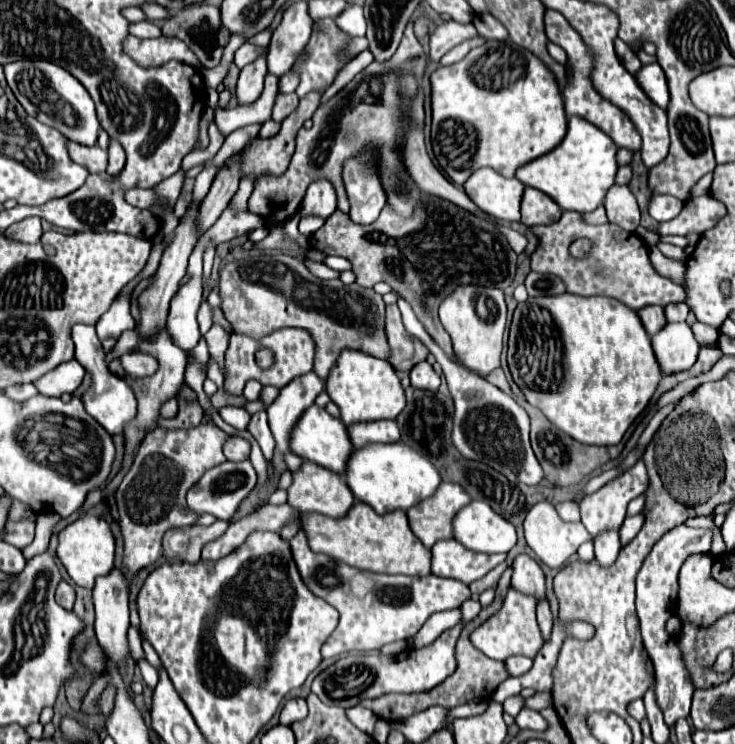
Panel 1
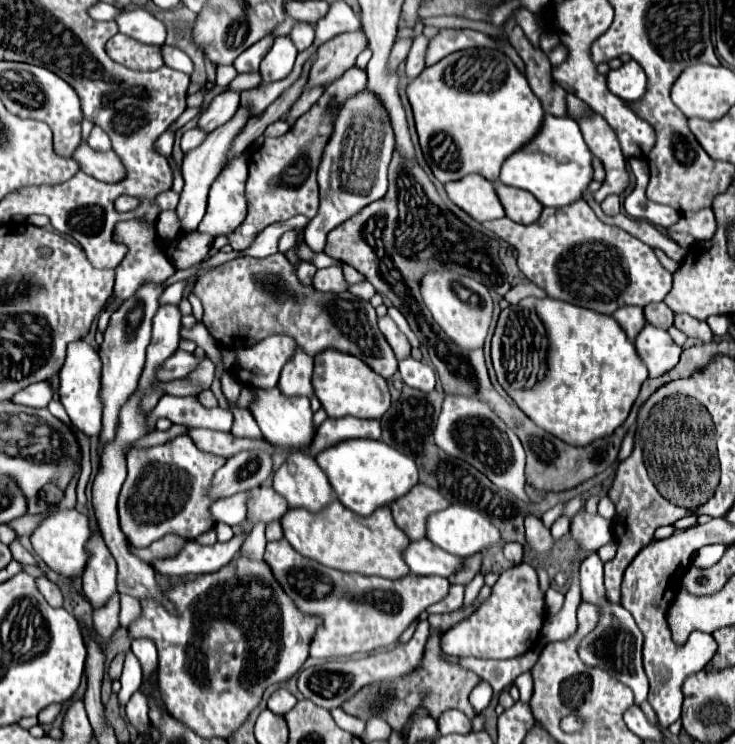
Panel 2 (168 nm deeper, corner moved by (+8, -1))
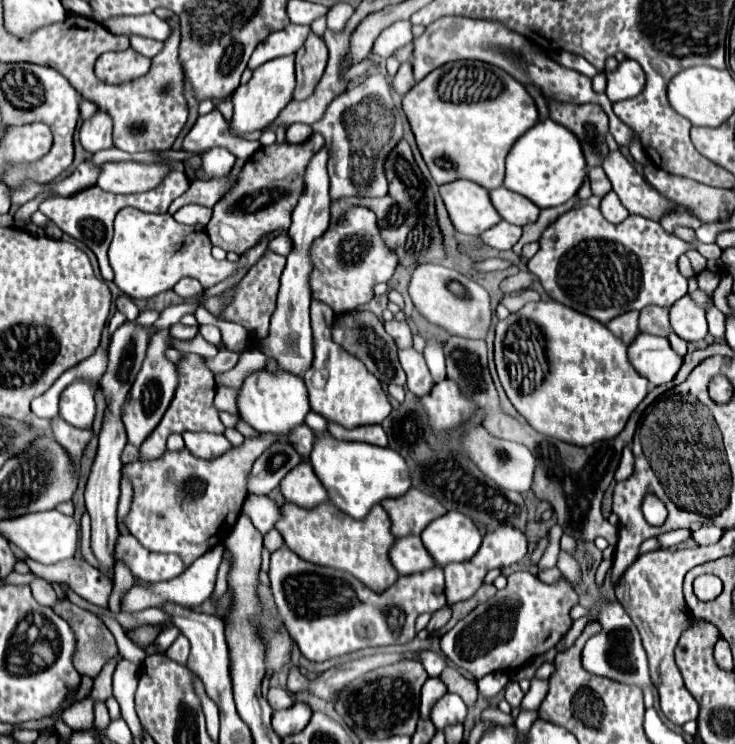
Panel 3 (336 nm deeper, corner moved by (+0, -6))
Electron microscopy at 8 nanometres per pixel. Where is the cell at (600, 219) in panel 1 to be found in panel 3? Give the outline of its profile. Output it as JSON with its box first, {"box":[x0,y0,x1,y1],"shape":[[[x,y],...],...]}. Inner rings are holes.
{"box":[603,150,677,222],"shape":[[[609,150],[609,154],[603,158],[603,170],[613,184],[613,192],[631,214],[657,222],[667,208],[677,208],[669,200],[663,200],[663,196],[659,196],[659,192],[647,184],[647,180],[621,154],[621,150]]]}

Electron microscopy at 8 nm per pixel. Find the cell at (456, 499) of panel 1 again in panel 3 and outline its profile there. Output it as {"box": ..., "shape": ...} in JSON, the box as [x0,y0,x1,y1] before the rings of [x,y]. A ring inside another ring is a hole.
{"box":[383,488,447,538],"shape":[[[411,488],[407,496],[399,496],[399,500],[385,500],[383,508],[393,522],[391,532],[395,538],[411,534],[419,536],[427,528],[427,524],[447,512],[447,508],[439,500],[435,500],[435,496],[425,494],[417,488]]]}

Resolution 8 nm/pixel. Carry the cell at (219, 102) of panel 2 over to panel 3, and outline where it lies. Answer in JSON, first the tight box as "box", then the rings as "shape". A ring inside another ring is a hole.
{"box":[183,110,261,160],"shape":[[[211,110],[209,114],[199,116],[195,126],[189,130],[189,134],[183,140],[183,150],[189,152],[205,152],[213,146],[227,146],[231,152],[235,152],[237,158],[247,160],[261,147],[258,140],[248,141],[237,138],[229,132],[229,122],[219,110]]]}

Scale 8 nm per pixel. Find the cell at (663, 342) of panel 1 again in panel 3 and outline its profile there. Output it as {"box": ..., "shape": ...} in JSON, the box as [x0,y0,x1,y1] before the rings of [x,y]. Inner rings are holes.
{"box":[629,334,683,386],"shape":[[[639,334],[635,338],[635,344],[629,346],[629,360],[655,386],[671,382],[683,364],[683,356],[671,348],[667,338],[651,334]]]}

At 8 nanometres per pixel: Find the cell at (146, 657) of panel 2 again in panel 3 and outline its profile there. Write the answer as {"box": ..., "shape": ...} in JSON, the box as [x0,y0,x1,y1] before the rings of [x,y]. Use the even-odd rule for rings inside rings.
{"box":[153,628,179,652],"shape":[[[167,628],[167,630],[163,630],[159,636],[157,636],[157,640],[153,642],[155,644],[155,648],[159,650],[159,652],[165,652],[171,644],[173,644],[173,640],[179,636],[179,628]]]}

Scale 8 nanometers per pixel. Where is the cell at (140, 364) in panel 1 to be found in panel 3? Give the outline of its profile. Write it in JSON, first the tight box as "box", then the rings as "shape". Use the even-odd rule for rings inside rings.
{"box":[205,350,239,374],"shape":[[[223,350],[215,358],[205,358],[205,366],[215,374],[215,372],[227,372],[231,370],[239,360],[239,352],[229,352]]]}

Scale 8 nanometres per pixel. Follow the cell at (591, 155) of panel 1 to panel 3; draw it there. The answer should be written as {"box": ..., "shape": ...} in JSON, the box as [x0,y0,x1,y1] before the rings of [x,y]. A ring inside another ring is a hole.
{"box":[503,118,587,208],"shape":[[[547,118],[527,130],[511,148],[507,156],[507,174],[503,186],[533,200],[539,208],[553,208],[571,200],[579,192],[585,178],[587,162],[581,142],[569,128]]]}

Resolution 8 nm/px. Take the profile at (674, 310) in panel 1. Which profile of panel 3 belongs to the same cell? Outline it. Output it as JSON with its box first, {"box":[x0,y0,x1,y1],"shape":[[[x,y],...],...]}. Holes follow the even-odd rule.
{"box":[639,306,671,336],"shape":[[[659,306],[643,308],[639,316],[639,330],[647,334],[657,334],[657,336],[669,336],[671,334],[669,310]]]}

